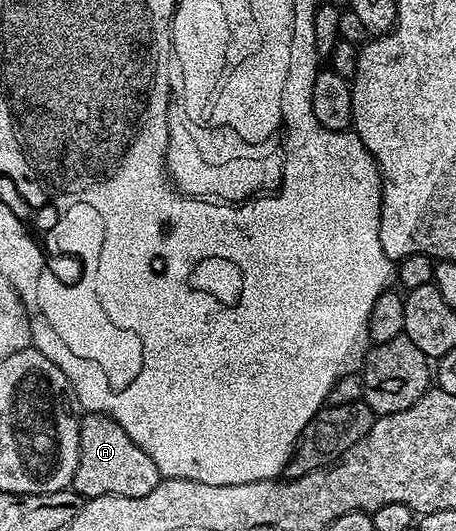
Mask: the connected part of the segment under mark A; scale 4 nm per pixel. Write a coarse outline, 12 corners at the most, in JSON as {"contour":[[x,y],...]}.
{"contour":[[107,415],[79,421],[71,487],[84,500],[145,497],[153,457]]}

